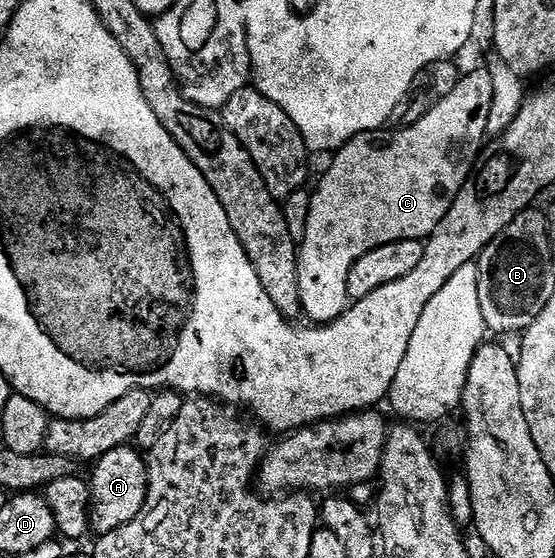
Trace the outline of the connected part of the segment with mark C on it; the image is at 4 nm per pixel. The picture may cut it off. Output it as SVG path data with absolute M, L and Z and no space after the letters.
M478 67L478 70L475 73L470 73L467 75L459 76L458 82L456 83L456 88L452 91L452 95L448 95L448 99L444 99L440 103L436 103L436 107L432 107L432 111L428 111L428 115L424 115L424 119L420 119L418 124L413 127L402 127L397 131L399 133L386 133L386 132L372 132L372 133L362 133L358 137L353 137L348 144L342 146L341 149L337 150L333 154L334 162L330 165L330 170L327 171L326 174L322 177L322 182L318 185L318 193L317 191L313 194L311 199L311 209L310 214L306 219L306 233L303 235L300 240L300 248L298 251L298 274L300 275L300 303L302 304L302 312L308 318L311 317L311 322L317 323L319 326L328 325L338 320L339 317L342 316L343 313L346 312L348 306L351 304L350 296L348 295L348 275L352 271L352 267L355 263L359 261L364 255L368 255L368 251L372 251L373 249L379 249L382 245L387 245L388 243L396 243L397 241L422 241L423 239L429 238L434 232L438 230L438 224L442 222L443 219L448 215L448 211L452 207L452 203L456 199L456 195L460 195L460 191L464 187L464 183L468 180L469 177L472 176L476 166L479 164L480 158L484 153L484 146L487 144L486 137L488 138L488 134L490 133L490 128L488 127L488 117L490 112L492 111L492 77L490 72L488 72L485 67Z

